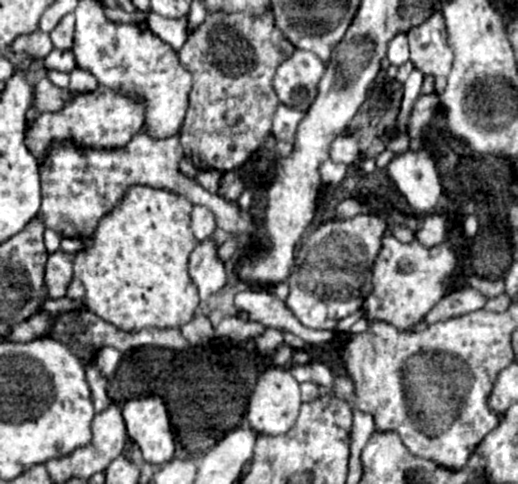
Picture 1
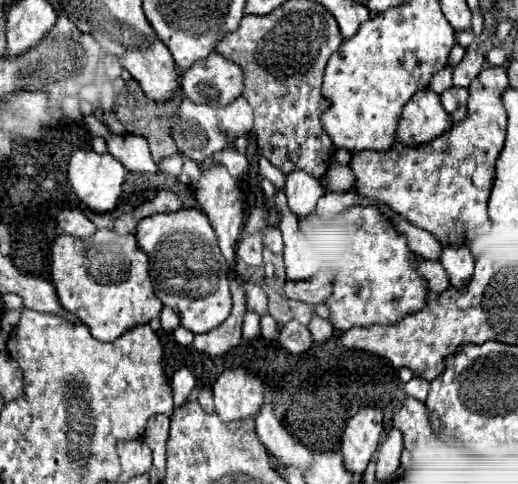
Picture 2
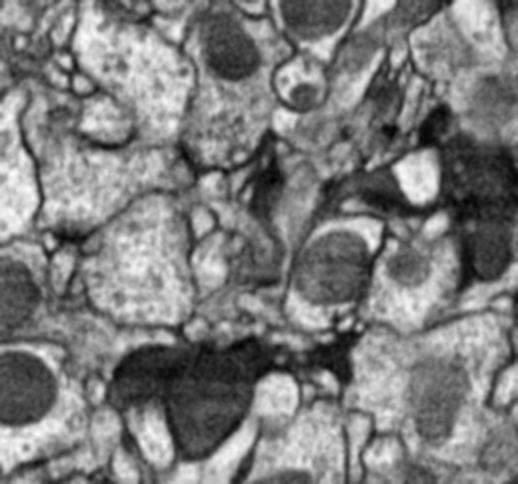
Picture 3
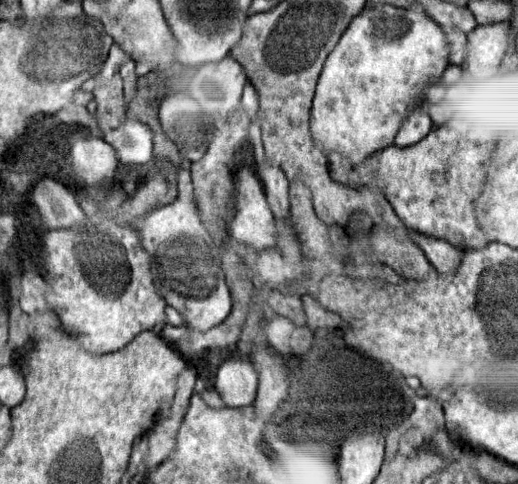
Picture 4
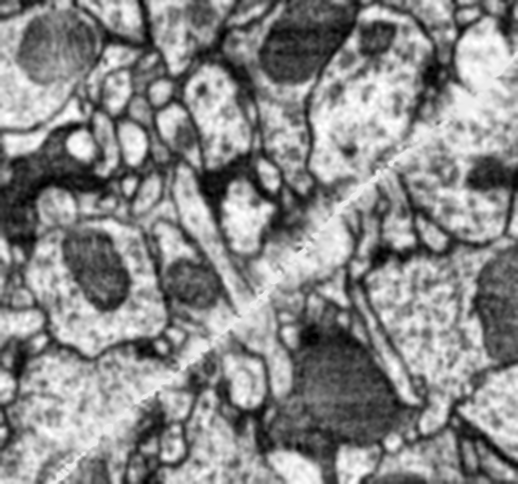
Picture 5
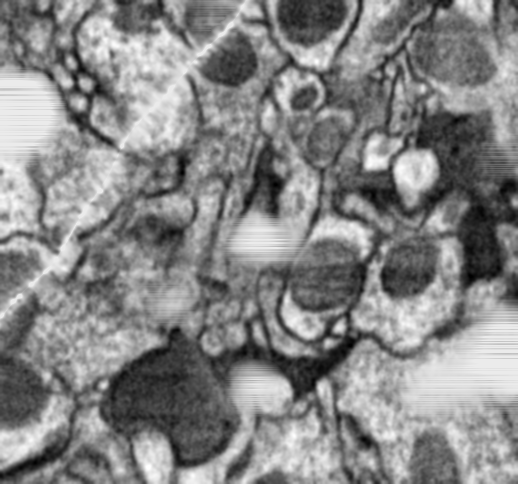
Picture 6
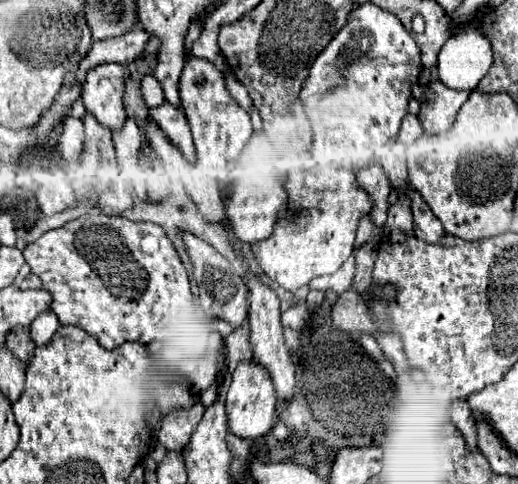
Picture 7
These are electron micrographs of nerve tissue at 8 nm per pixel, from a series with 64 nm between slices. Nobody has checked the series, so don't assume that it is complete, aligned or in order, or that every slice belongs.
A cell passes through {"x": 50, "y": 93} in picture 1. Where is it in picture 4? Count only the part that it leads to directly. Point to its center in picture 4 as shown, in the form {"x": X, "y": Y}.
{"x": 440, "y": 114}

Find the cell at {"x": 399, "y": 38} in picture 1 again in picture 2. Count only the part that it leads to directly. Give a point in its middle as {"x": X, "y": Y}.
{"x": 113, "y": 69}

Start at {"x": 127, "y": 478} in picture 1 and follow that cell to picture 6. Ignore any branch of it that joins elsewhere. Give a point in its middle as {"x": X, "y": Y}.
{"x": 117, "y": 466}

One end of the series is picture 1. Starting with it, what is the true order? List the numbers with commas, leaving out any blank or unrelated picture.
1, 3, 2, 6, 4, 5, 7

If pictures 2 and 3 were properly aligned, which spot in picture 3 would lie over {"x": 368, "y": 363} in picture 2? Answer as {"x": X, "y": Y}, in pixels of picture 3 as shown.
{"x": 147, "y": 364}

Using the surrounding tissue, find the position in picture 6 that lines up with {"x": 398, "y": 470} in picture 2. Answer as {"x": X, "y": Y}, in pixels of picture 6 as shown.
{"x": 110, "y": 483}

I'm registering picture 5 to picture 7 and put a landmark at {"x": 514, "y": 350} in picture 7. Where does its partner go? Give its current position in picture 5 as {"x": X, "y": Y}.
{"x": 506, "y": 358}

